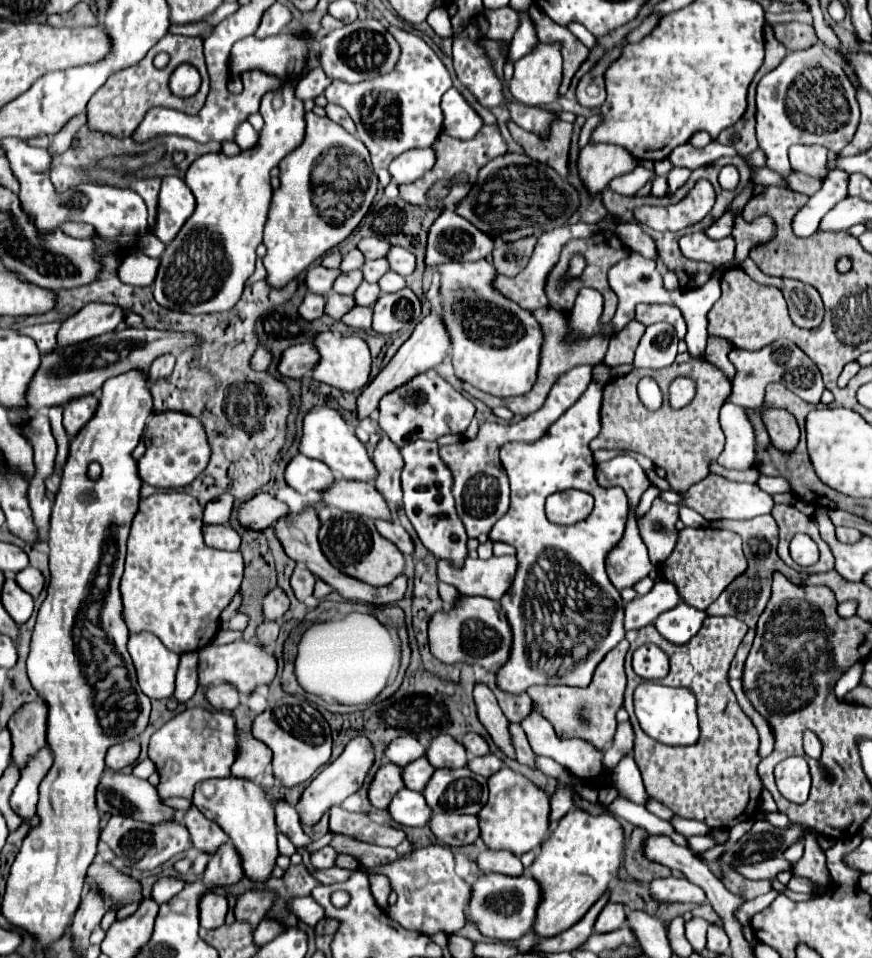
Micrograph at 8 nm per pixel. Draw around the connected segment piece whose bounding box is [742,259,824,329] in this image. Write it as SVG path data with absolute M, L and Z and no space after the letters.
M746 259L742 269L760 285L772 285L778 287L784 293L784 299L788 303L790 319L802 327L802 329L816 329L822 323L824 315L824 305L816 289L810 289L810 285L804 285L800 281L792 279L778 279L778 277L768 277L760 273L760 269L754 265L752 259Z

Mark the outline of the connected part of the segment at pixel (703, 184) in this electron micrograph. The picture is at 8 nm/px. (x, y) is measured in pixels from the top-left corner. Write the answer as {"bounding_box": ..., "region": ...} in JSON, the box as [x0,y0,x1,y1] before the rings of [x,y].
{"bounding_box":[634,179,714,231],"region":[[[700,179],[680,203],[668,207],[638,207],[634,215],[642,225],[648,225],[656,231],[682,231],[690,225],[700,223],[700,219],[710,213],[714,201],[714,187],[708,181]]]}

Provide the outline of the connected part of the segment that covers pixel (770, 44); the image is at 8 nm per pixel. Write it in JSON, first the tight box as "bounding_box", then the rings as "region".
{"bounding_box":[754,23,786,83],"region":[[[766,23],[764,25],[764,39],[766,39],[766,57],[764,57],[764,63],[762,63],[762,67],[758,69],[758,73],[756,73],[756,79],[754,79],[754,83],[764,75],[764,73],[768,73],[772,67],[776,67],[782,59],[784,59],[784,53],[786,53],[786,47],[774,37],[774,31],[772,31],[772,25],[770,23]]]}

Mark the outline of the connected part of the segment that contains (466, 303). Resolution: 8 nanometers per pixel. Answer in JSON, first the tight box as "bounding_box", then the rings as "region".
{"bounding_box":[438,259,542,397],"region":[[[486,259],[474,263],[446,263],[438,267],[440,271],[440,307],[442,307],[442,321],[446,325],[450,337],[450,357],[460,381],[470,383],[472,387],[490,393],[494,397],[516,397],[528,393],[536,381],[538,371],[538,357],[542,345],[542,331],[532,317],[530,311],[520,309],[512,299],[504,297],[494,287],[496,269]]]}

